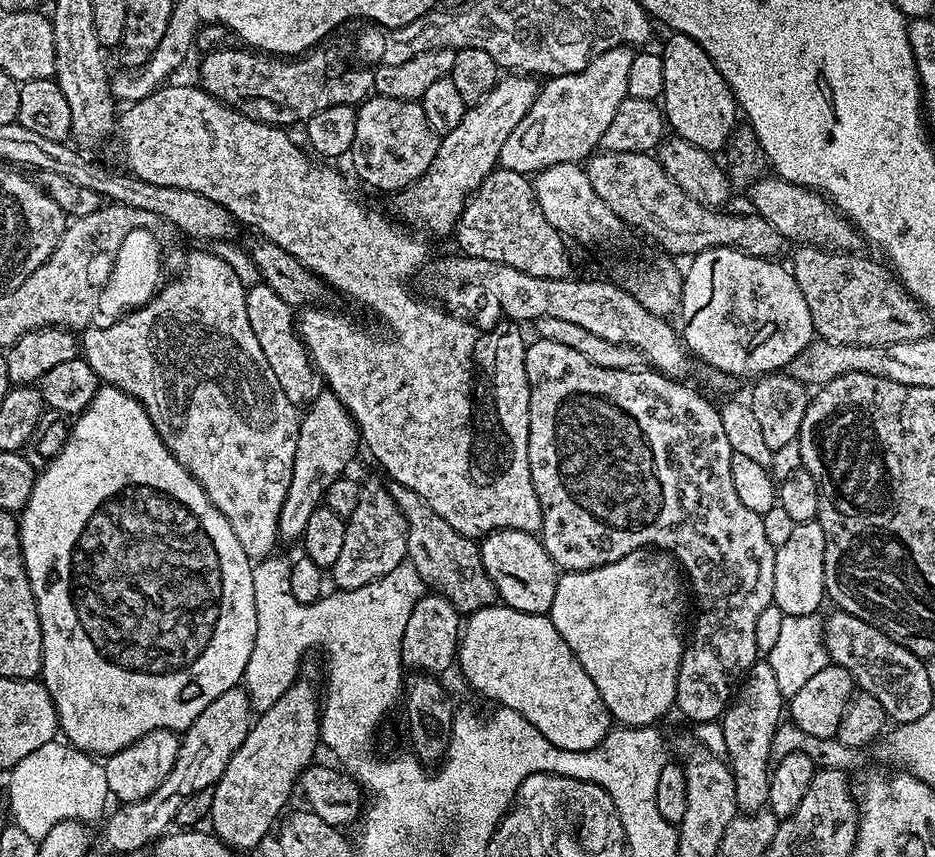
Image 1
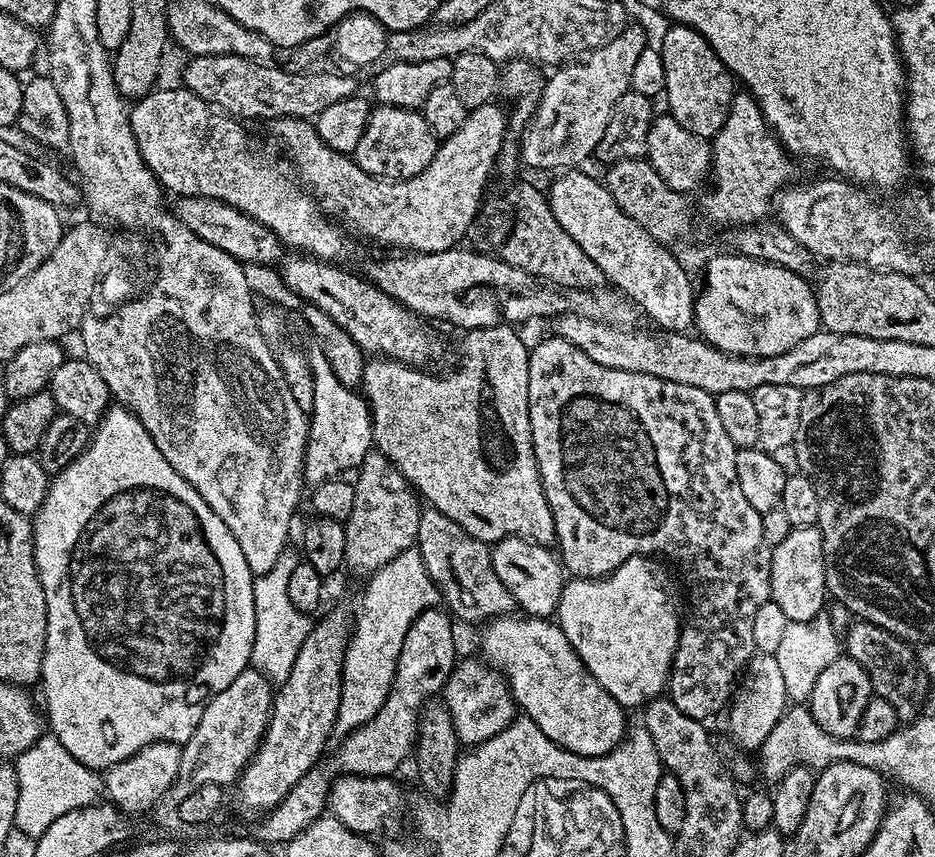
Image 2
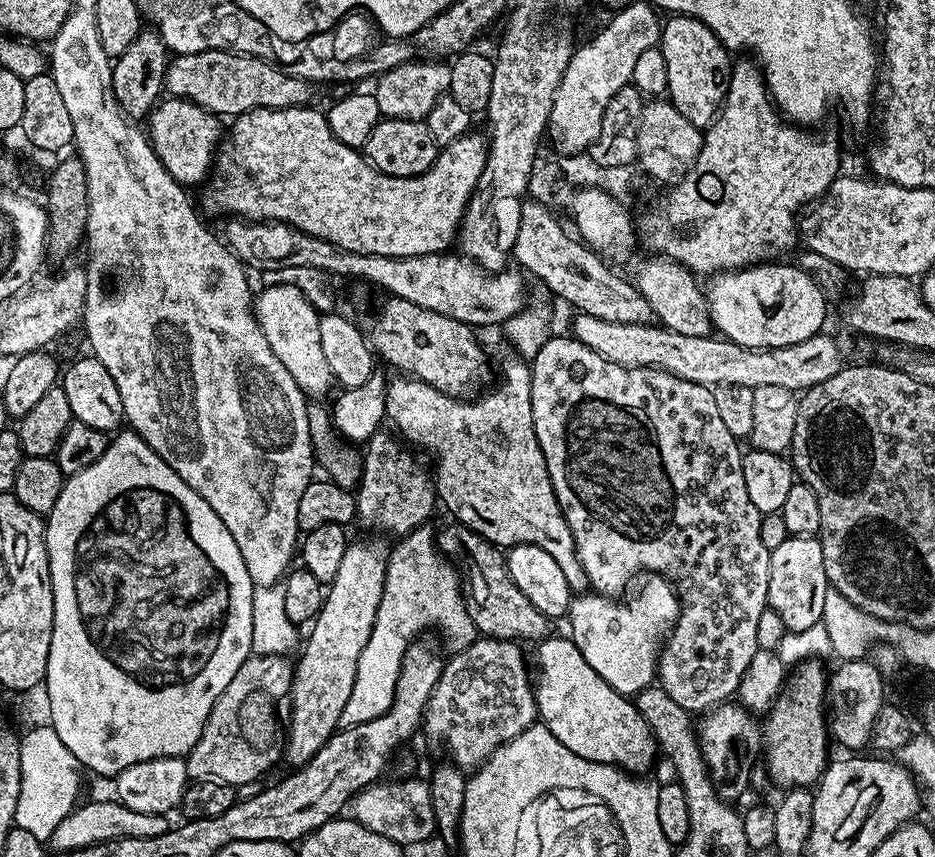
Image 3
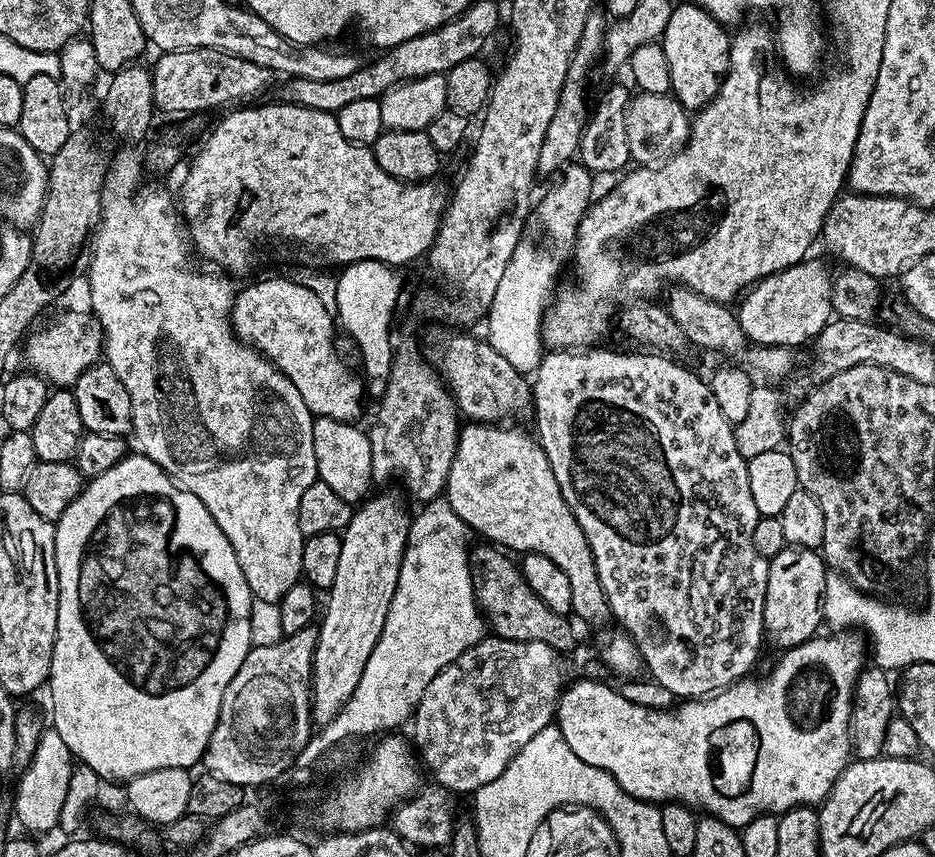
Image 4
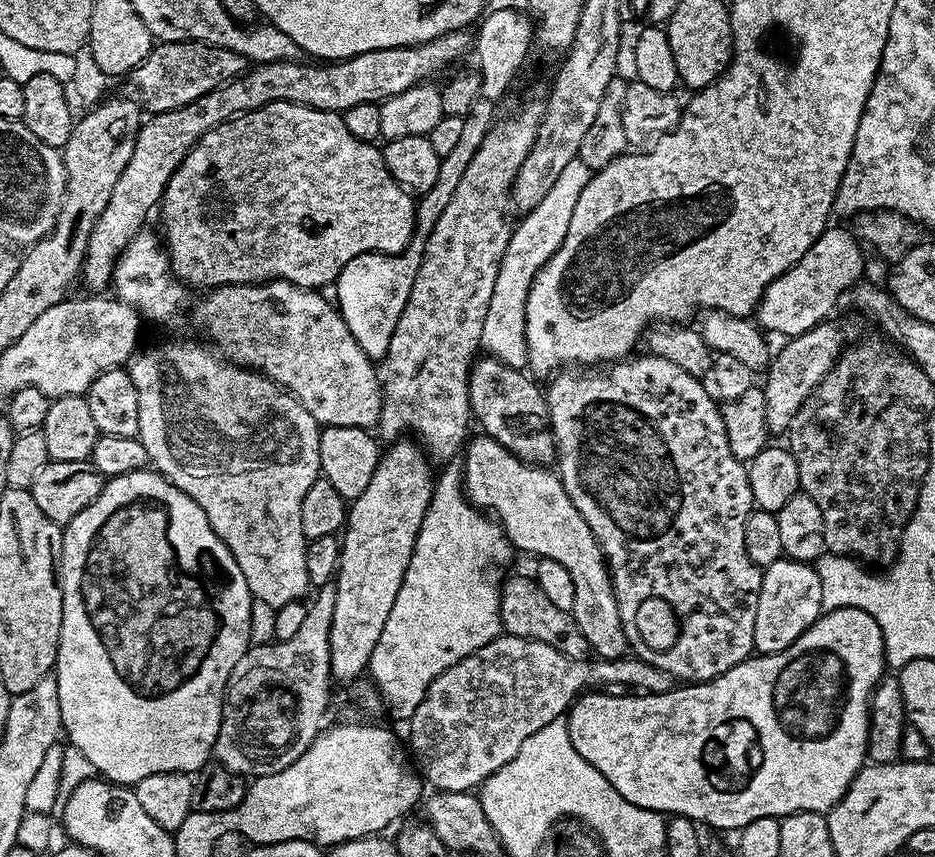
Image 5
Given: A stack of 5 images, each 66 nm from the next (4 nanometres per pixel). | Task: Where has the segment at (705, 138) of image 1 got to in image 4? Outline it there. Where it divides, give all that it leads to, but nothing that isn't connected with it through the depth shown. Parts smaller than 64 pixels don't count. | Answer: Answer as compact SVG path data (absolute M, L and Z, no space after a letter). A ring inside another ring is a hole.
M695 2L677 3L670 22L666 23L662 43L666 63L670 65L671 95L686 110L706 107L718 94L720 83L728 72L728 55L732 49L729 29Z

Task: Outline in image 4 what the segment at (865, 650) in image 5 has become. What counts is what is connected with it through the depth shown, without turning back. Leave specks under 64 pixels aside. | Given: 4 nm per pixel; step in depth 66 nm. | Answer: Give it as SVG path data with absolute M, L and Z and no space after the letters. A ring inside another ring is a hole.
M836 630L828 634L832 636L824 635L817 634L811 640L781 651L779 653L780 661L769 670L768 677L765 680L752 680L753 678L738 680L735 684L731 684L730 687L716 693L714 696L702 700L686 700L677 703L671 710L666 708L647 708L630 698L622 698L619 690L613 685L611 688L610 685L604 684L605 681L603 679L579 678L580 680L574 681L573 684L571 681L561 691L560 703L556 706L554 723L557 728L562 730L562 738L566 738L566 746L570 746L570 750L574 750L574 754L578 754L578 758L582 758L582 762L606 770L616 779L618 786L622 786L622 790L626 794L630 794L639 800L686 804L693 810L704 808L700 810L703 810L707 815L716 816L719 820L726 822L730 827L737 830L745 828L751 820L758 818L761 814L783 814L797 806L816 806L828 797L834 782L840 777L842 770L848 767L850 757L853 755L852 691L856 688L856 679L866 667L866 661L864 661L864 656L866 660L866 640L859 631ZM732 716L748 716L748 720L756 720L756 728L760 728L760 740L764 740L764 748L760 748L760 776L756 776L756 784L751 784L752 792L748 792L748 796L744 796L744 800L720 800L720 796L712 796L712 784L708 784L708 768L704 768L704 748L692 748L692 744L684 744L684 740L688 740L688 736L684 736L684 728L704 728L704 724L724 724L724 720L732 720ZM680 764L684 764L684 772L688 772L688 768L700 768L700 772L704 772L704 776L700 776L700 784L672 784L672 768L680 768Z

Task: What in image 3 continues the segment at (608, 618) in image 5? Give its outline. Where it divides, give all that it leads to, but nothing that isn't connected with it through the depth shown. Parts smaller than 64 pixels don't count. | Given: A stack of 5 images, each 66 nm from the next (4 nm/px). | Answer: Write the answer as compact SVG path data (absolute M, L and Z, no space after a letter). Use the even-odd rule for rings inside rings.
M509 354L500 364L500 385L493 392L488 392L485 396L477 395L475 398L447 396L421 380L396 379L400 380L393 379L388 384L385 400L387 423L392 423L391 427L405 441L408 439L409 445L421 444L436 455L434 483L439 503L443 507L445 504L456 515L453 517L459 523L465 524L501 549L510 549L515 544L542 546L542 550L546 550L546 554L550 554L550 558L558 562L573 593L587 593L590 585L586 570L582 568L582 562L576 553L576 536L570 534L570 526L562 514L560 503L554 494L554 486L550 482L550 470L546 470L542 446L538 446L532 417L532 370L529 361Z

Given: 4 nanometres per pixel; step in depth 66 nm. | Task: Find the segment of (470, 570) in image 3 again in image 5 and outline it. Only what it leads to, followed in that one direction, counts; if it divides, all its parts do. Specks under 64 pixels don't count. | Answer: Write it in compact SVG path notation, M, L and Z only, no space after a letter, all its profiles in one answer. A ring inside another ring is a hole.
M531 575L512 576L503 581L500 589L500 623L503 631L509 636L526 638L534 642L546 642L546 646L554 646L566 658L585 659L590 649L582 630L578 630L578 622L574 622L571 612L558 610L546 594L542 594L542 586L536 584Z

